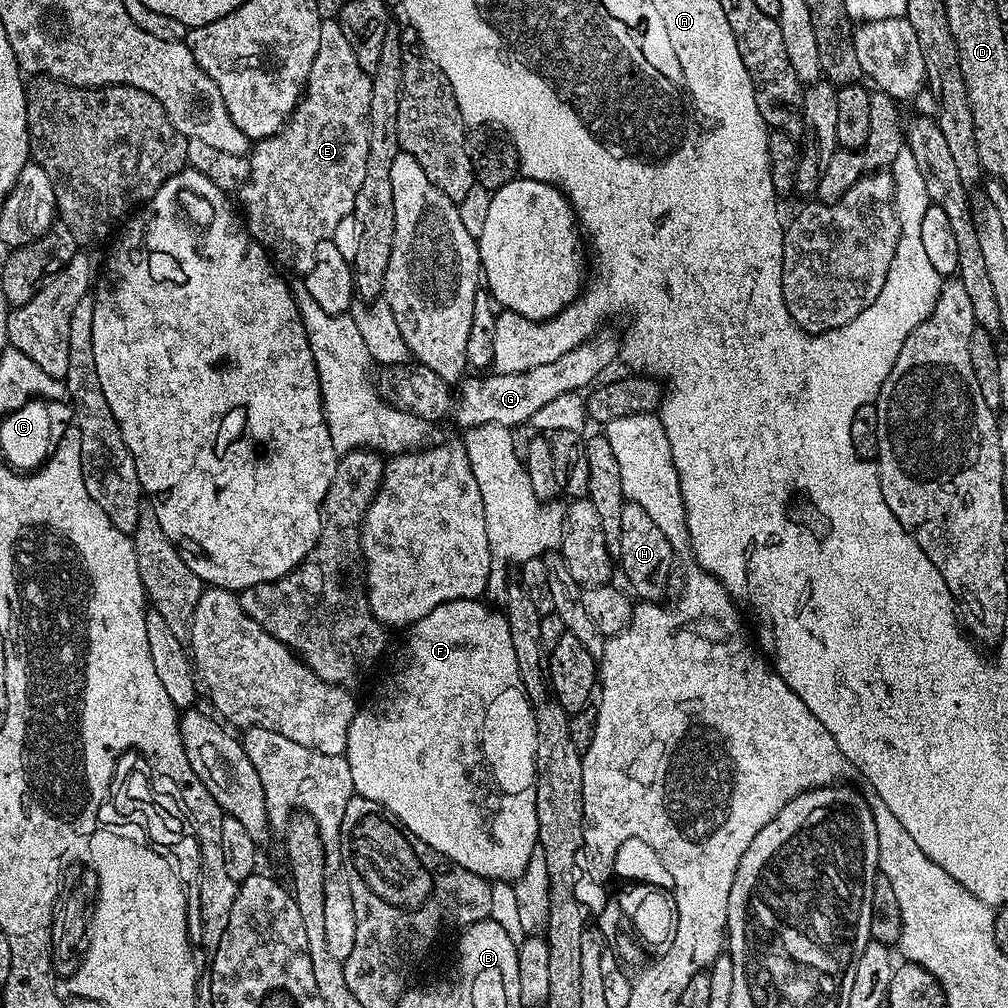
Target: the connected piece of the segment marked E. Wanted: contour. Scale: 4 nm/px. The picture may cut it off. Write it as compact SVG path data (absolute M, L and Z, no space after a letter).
M321 19L318 54L314 54L314 66L310 66L304 95L279 132L251 145L249 176L238 189L238 196L244 203L242 216L249 234L270 253L281 269L289 268L299 274L314 270L320 243L332 239L338 222L351 216L358 198L358 186L362 186L362 178L366 178L366 158L370 150L371 93L372 77L369 72L362 70L362 66L358 66L358 58L354 50L350 50L346 34L342 34L339 19Z

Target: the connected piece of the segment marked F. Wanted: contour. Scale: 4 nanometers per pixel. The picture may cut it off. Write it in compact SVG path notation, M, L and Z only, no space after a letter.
M479 599L455 600L446 602L426 618L411 625L407 633L408 641L404 644L404 665L400 672L392 676L392 681L377 694L376 700L368 705L357 707L354 718L350 722L350 730L346 738L344 759L350 766L353 793L362 798L370 798L370 802L378 802L398 817L407 828L422 842L434 846L448 859L458 862L466 870L476 872L489 882L515 882L527 868L527 862L538 845L538 810L536 809L536 727L534 714L524 692L522 678L518 674L518 661L514 659L514 645L510 643L510 626L503 611L487 608Z

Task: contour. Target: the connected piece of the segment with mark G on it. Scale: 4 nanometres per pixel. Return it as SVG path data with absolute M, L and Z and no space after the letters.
M593 335L591 340L586 340L574 350L562 354L562 358L554 358L554 362L534 366L525 372L496 372L485 380L480 374L472 374L476 375L472 377L469 375L459 385L460 409L456 412L456 420L461 424L461 429L489 426L515 429L516 424L527 425L532 416L553 398L571 392L579 393L595 385L603 377L600 375L618 360L617 337L600 335Z

